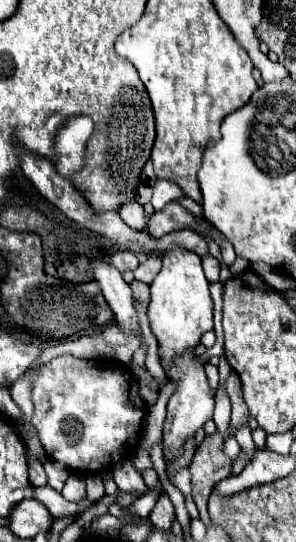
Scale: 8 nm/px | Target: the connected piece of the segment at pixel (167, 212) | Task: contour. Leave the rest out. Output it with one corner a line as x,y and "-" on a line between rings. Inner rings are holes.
170,201
162,211
154,213
150,217
150,223
148,223
148,233
152,237
162,237
166,233
172,233
172,231
180,231
180,229
192,229
200,235
206,235
210,237
210,231
212,231
212,225
206,223
204,219
198,219
194,217
188,209
184,209
178,201

